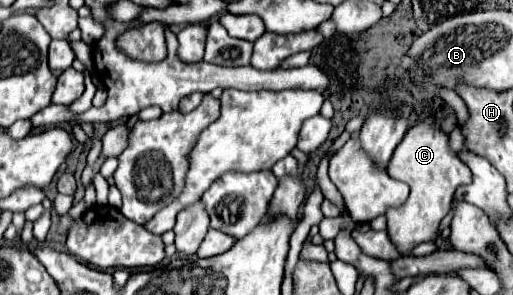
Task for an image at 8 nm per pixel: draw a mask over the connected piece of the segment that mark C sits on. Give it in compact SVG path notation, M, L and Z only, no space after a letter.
M421 122L413 126L403 142L397 146L387 174L409 184L411 192L405 204L397 208L389 208L387 216L387 234L389 240L395 244L401 256L409 256L411 250L421 242L433 242L439 232L439 222L451 210L453 192L461 184L469 184L469 168L457 158L455 152L449 148L449 138L431 122Z

